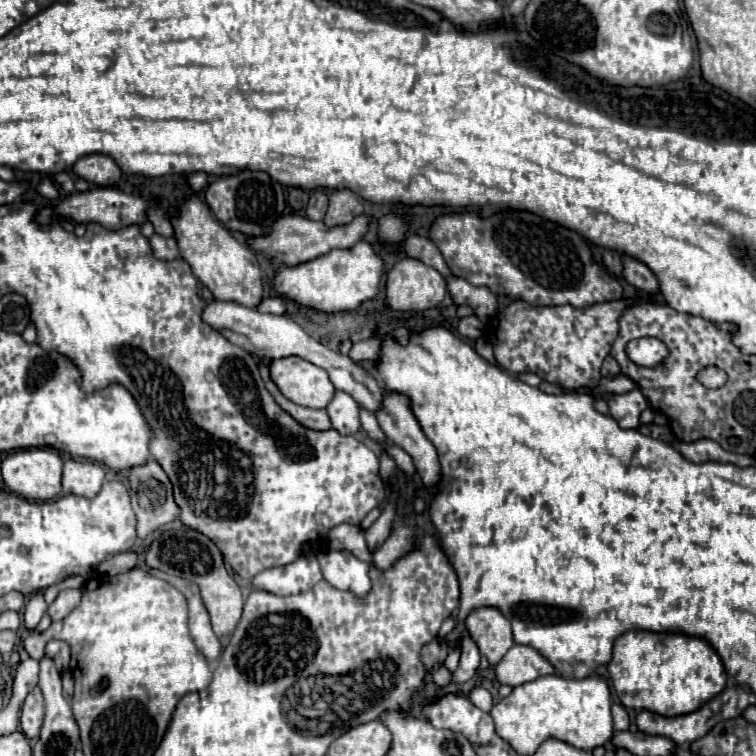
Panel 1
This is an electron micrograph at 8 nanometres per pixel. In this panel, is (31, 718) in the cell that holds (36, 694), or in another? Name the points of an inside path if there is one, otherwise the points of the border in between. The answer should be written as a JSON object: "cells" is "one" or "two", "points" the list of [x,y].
{"cells":"one","points":[[34,715]]}

